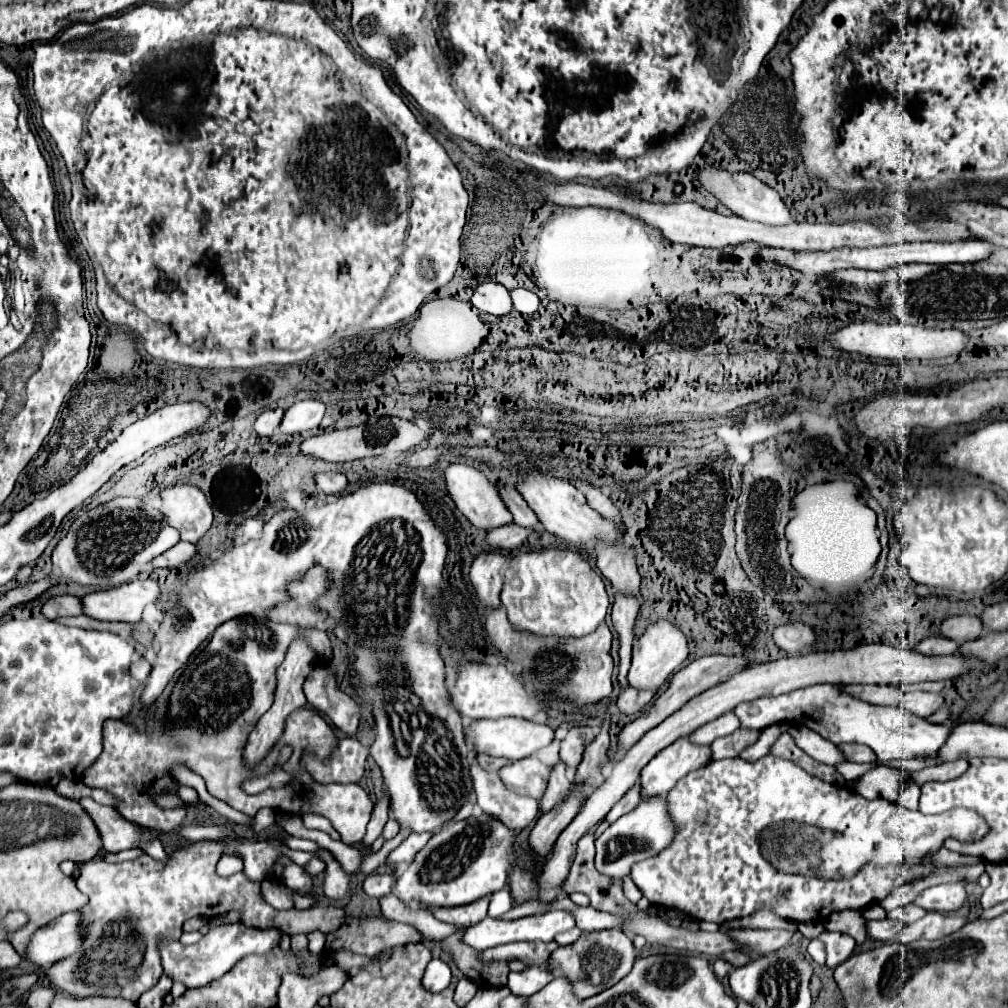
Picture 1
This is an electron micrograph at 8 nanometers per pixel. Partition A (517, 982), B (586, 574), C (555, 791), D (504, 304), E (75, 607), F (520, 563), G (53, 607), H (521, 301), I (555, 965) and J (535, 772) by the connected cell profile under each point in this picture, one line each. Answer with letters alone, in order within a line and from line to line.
A
B F
C
D
E G
H
I
J

